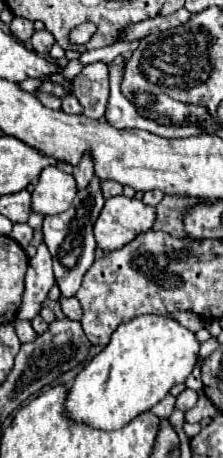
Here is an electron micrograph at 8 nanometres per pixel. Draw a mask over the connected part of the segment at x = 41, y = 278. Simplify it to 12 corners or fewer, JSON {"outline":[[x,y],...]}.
{"outline":[[45,243],[29,259],[17,319],[39,315],[55,277]]}

